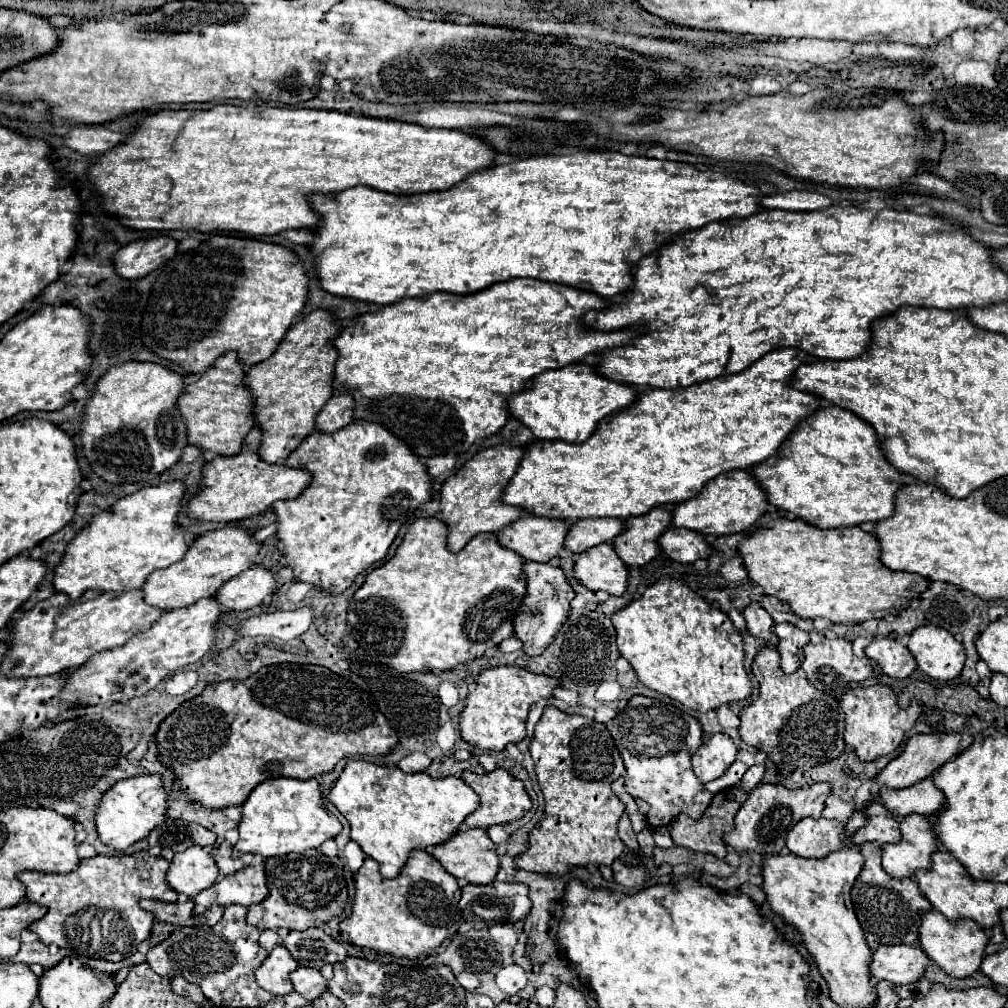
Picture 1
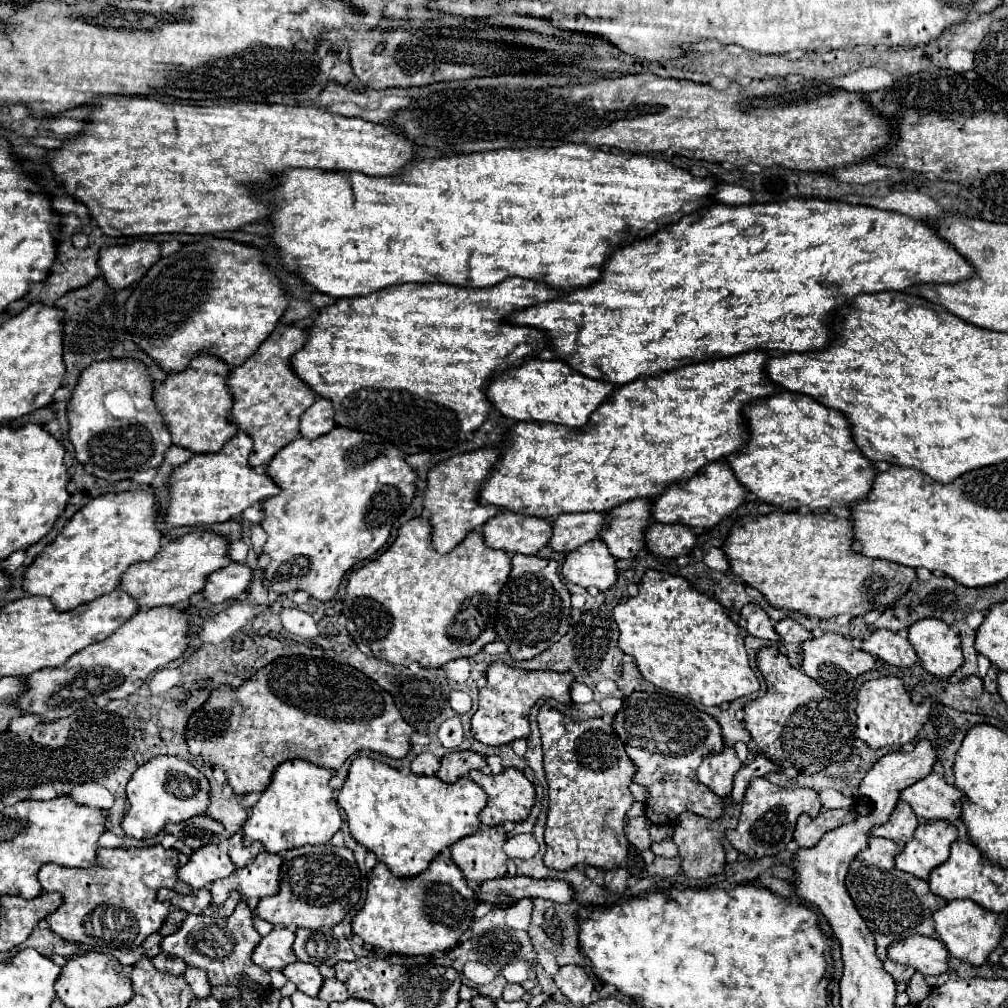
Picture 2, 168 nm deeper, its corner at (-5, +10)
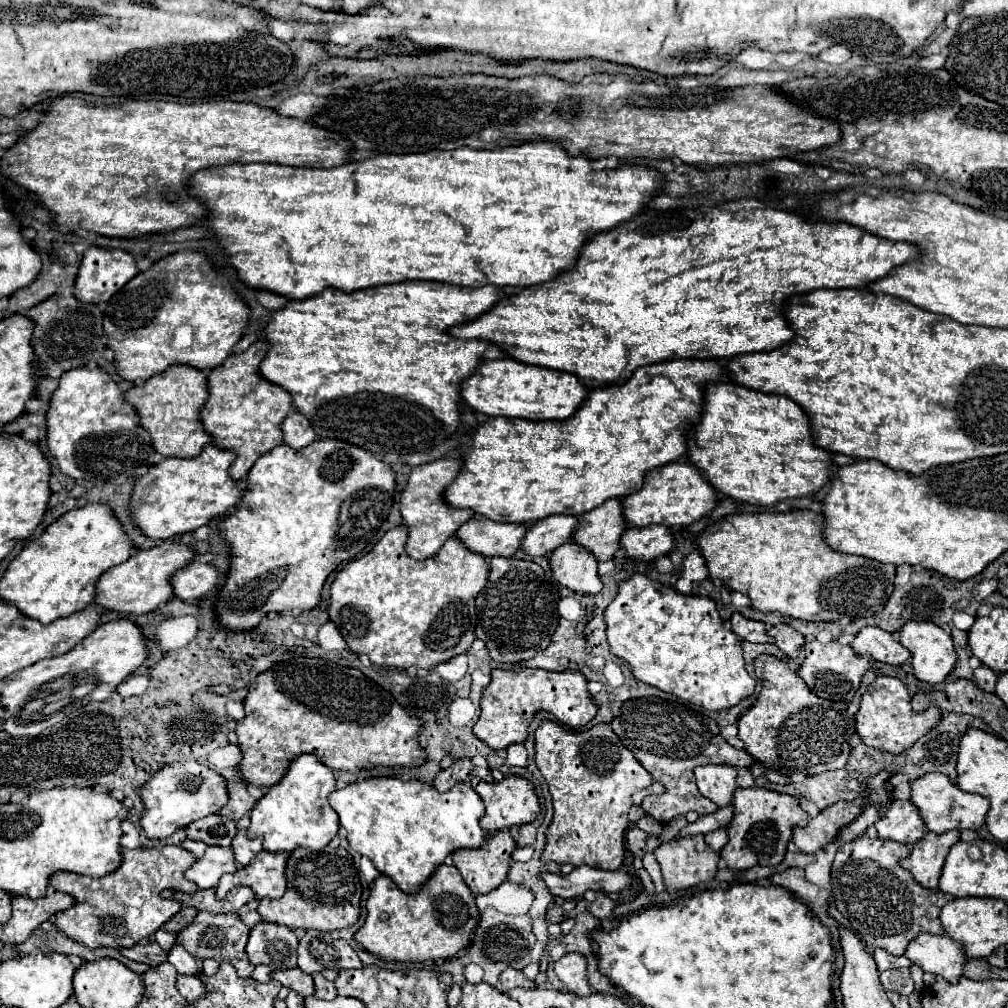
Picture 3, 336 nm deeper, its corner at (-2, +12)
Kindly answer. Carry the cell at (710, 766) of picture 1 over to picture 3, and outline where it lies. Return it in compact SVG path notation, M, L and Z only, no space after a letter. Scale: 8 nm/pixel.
M700 765L694 769L698 791L712 799L718 807L732 803L736 789L736 767L728 765Z

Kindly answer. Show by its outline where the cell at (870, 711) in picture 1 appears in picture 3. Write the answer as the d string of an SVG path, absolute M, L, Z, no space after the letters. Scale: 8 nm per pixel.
M878 677L862 695L860 709L856 713L856 733L862 737L862 741L868 747L900 753L912 747L928 729L932 729L938 723L940 717L942 717L942 711L938 707L928 707L924 713L916 713L910 705L908 689L900 679Z

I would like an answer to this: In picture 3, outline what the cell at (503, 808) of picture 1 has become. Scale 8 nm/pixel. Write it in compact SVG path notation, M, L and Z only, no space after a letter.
M506 775L502 781L494 781L494 783L486 783L480 777L472 777L470 779L470 787L482 797L482 801L486 805L486 813L480 819L480 827L486 833L494 833L494 831L500 831L500 829L508 829L512 825L530 823L540 813L540 803L538 803L538 797L534 793L534 785L528 779L524 779L524 777Z

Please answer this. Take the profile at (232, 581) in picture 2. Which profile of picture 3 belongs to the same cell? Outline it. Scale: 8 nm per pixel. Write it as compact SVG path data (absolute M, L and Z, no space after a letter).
M198 561L192 565L186 565L172 577L172 587L176 591L174 597L194 603L204 595L208 595L218 585L218 577L220 577L220 571L214 565L198 563Z

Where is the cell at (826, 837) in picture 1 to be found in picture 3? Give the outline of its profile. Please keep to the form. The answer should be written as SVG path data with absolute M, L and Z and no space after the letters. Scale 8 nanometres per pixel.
M838 801L820 811L806 827L796 827L792 841L802 853L816 853L818 849L826 847L844 825L852 823L860 811L860 803Z

